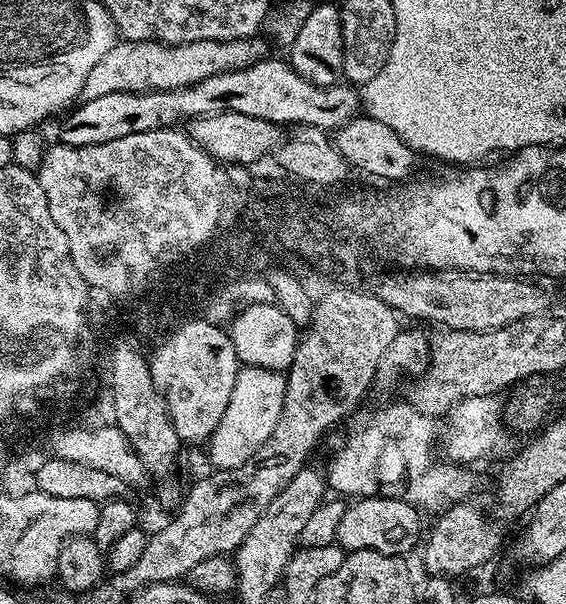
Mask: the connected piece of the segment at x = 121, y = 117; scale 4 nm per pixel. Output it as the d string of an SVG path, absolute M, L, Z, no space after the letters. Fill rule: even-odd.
M264 57L236 71L217 73L192 87L178 87L172 91L118 91L105 93L105 97L83 99L62 116L58 142L70 147L101 145L105 141L117 141L117 137L129 137L129 133L171 129L179 120L222 111L249 113L249 117L261 117L280 125L304 123L324 129L343 127L360 114L361 95L352 84L344 81L328 87L313 85L313 81L305 81L301 73L294 71L286 58L271 58Z

